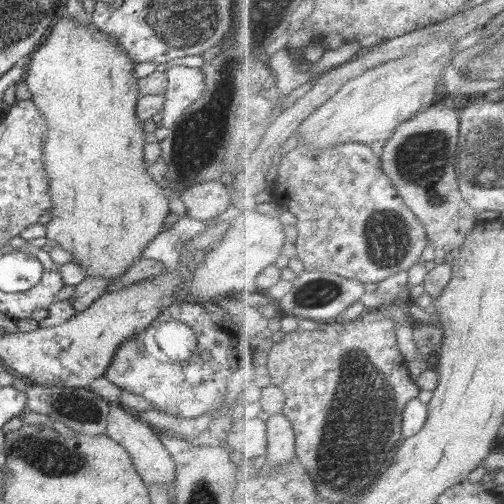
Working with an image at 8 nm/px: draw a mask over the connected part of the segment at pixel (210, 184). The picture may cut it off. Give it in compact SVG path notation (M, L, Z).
M207 180L185 188L181 193L187 216L196 220L210 220L223 214L231 206L228 188L222 182Z

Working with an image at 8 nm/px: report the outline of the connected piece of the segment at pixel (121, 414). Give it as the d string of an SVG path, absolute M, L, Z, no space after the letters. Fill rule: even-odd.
M118 402L109 403L109 417L105 434L130 453L135 469L147 485L157 482L157 484L166 484L166 488L172 490L172 482L175 482L174 476L176 476L175 462L170 456L169 450L162 443L162 432L157 431L151 425L142 423L136 415L136 412L124 408Z

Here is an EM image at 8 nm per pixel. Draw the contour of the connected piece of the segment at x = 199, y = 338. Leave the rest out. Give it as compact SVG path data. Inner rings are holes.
M180 299L166 308L150 326L122 342L105 377L118 388L143 396L158 411L176 418L217 413L228 422L237 401L226 395L226 377L241 366L238 343L245 334L212 321L202 305ZM204 352L209 352L210 358L204 360Z

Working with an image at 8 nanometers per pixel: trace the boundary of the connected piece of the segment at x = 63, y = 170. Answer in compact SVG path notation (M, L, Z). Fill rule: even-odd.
M61 12L61 17L54 24L52 34L46 38L46 42L38 47L31 55L32 60L27 66L23 82L26 83L28 90L32 93L31 101L38 107L40 113L45 118L47 132L43 138L42 154L44 154L44 168L48 173L53 209L50 210L51 219L46 223L46 238L56 242L64 250L72 252L74 262L81 264L86 276L88 277L106 277L109 284L116 283L127 272L128 267L132 265L141 256L141 252L150 244L150 241L160 232L162 226L165 226L166 218L170 211L168 208L169 197L167 192L152 178L152 175L146 170L144 159L144 145L147 143L147 133L143 129L143 122L136 114L136 103L139 100L139 90L136 76L133 74L135 63L124 54L122 48L110 38L106 31L95 29L93 26L78 24L78 22L68 18Z

